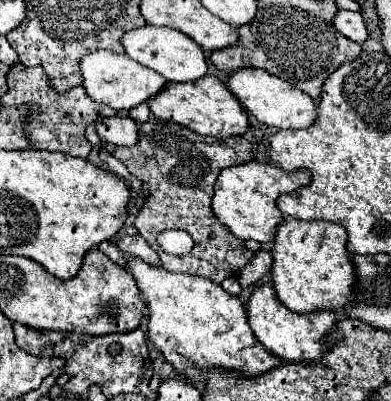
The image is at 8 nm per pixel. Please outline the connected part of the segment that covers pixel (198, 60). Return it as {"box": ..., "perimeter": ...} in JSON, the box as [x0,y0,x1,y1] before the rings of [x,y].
{"box":[121,25,207,83],"perimeter":[[[145,25],[141,29],[137,27],[133,31],[127,31],[125,37],[121,37],[121,45],[131,59],[161,73],[171,83],[197,81],[207,73],[207,61],[205,61],[203,49],[185,33],[169,29],[169,27],[157,27],[157,25]]]}

